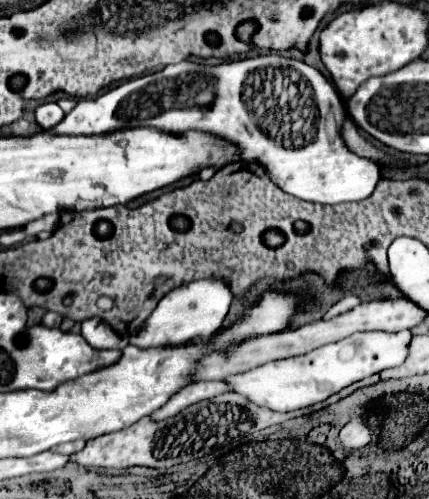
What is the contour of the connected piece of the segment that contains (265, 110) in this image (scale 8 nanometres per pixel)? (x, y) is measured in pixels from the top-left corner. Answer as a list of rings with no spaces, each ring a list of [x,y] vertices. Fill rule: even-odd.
[[[264,55],[244,61],[226,61],[220,65],[198,65],[190,61],[182,61],[176,65],[168,65],[158,73],[150,73],[138,79],[130,79],[116,89],[110,89],[102,97],[82,99],[78,105],[66,115],[58,125],[46,129],[52,135],[106,135],[118,129],[128,127],[152,127],[158,131],[166,131],[172,135],[180,135],[184,131],[202,131],[212,133],[226,143],[232,143],[240,149],[240,157],[244,161],[256,161],[264,167],[266,175],[272,183],[276,183],[282,191],[314,203],[344,203],[344,201],[362,201],[366,199],[378,179],[380,169],[374,161],[352,153],[342,137],[342,123],[346,119],[344,105],[330,85],[330,81],[314,67],[296,61],[284,59],[280,55]],[[204,79],[212,81],[214,97],[208,105],[202,107],[180,107],[186,95],[192,95],[190,87],[200,85]]]

